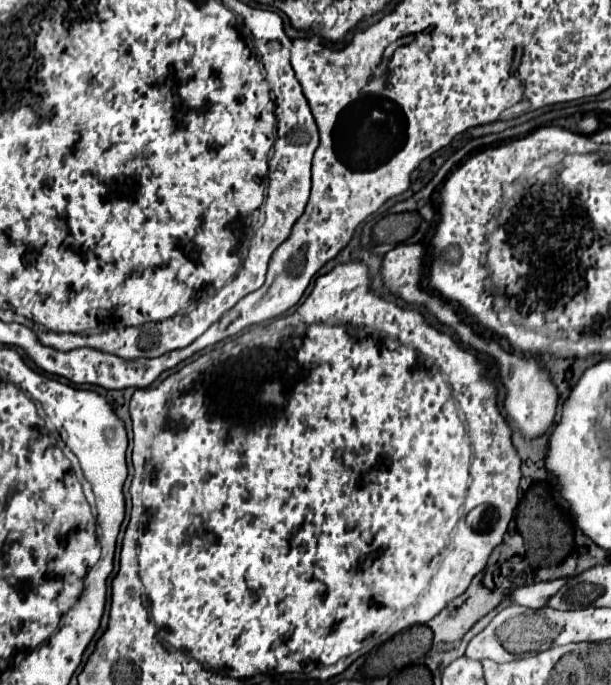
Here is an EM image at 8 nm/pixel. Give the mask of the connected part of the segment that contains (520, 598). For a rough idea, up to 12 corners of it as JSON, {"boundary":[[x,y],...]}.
{"boundary":[[569,577],[523,585],[511,593],[519,605],[541,609]]}

